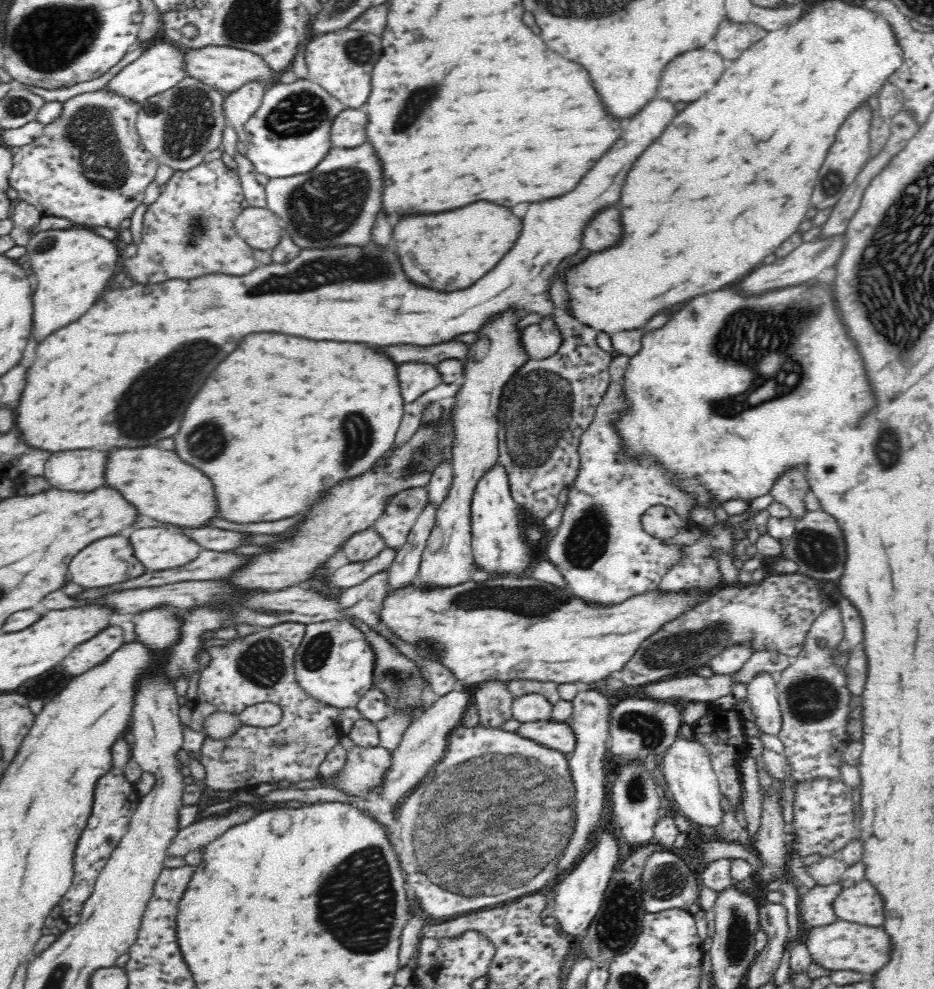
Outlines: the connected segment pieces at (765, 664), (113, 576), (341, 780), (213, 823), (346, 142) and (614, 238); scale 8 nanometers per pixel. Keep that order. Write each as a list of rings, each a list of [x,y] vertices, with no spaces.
[[[754,651],[744,666],[734,674],[731,688],[738,684],[747,686],[760,673],[782,672],[791,665],[792,661],[792,658],[776,651]]]
[[[110,536],[104,540],[98,540],[96,544],[90,544],[88,548],[84,548],[84,552],[80,552],[72,564],[70,564],[70,580],[74,584],[80,584],[84,588],[102,588],[112,587],[116,584],[124,584],[126,580],[138,578],[142,576],[146,570],[140,564],[140,560],[134,556],[134,550],[130,546],[130,540],[124,536]]]
[[[355,745],[347,750],[347,760],[344,769],[340,775],[336,778],[327,778],[331,782],[331,786],[335,786],[338,790],[344,791],[344,793],[350,793],[356,797],[369,798],[374,795],[369,795],[372,788],[376,788],[384,776],[384,772],[390,768],[392,764],[392,753],[378,745],[374,748],[362,747]]]
[[[246,804],[229,814],[205,817],[203,821],[196,821],[187,828],[180,829],[178,836],[167,848],[167,857],[182,858],[191,852],[190,850],[205,847],[232,826],[247,822],[259,813],[260,806]]]
[[[345,109],[333,120],[331,126],[331,146],[336,148],[356,148],[368,140],[366,134],[367,114],[357,109]]]
[[[606,208],[600,212],[592,224],[588,224],[584,232],[584,246],[594,252],[602,252],[614,244],[618,244],[622,238],[622,222],[620,212],[616,208]]]

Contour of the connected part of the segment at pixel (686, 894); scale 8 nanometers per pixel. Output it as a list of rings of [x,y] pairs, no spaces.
[[[668,848],[653,852],[646,860],[642,877],[643,905],[647,913],[658,913],[668,909],[687,910],[699,902],[700,879],[688,866],[688,862],[678,857]]]

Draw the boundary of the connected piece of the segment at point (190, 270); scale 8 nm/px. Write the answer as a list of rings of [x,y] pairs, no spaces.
[[[214,159],[213,161],[205,160],[202,164],[185,171],[176,171],[166,187],[161,189],[160,196],[152,205],[147,207],[144,215],[143,230],[142,230],[142,243],[137,246],[137,254],[131,258],[124,258],[124,264],[130,272],[130,276],[140,282],[140,284],[160,284],[172,278],[182,278],[182,280],[190,280],[190,278],[200,278],[206,274],[230,274],[230,276],[244,276],[252,269],[260,266],[260,263],[254,258],[254,249],[248,246],[248,243],[238,236],[235,229],[236,217],[245,209],[242,207],[245,196],[241,185],[241,178],[237,170],[232,170],[222,159]]]

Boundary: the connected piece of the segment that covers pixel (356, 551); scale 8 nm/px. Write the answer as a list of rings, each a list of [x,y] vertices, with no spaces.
[[[372,528],[352,535],[344,545],[342,555],[350,563],[365,563],[375,559],[385,548],[384,539]]]

